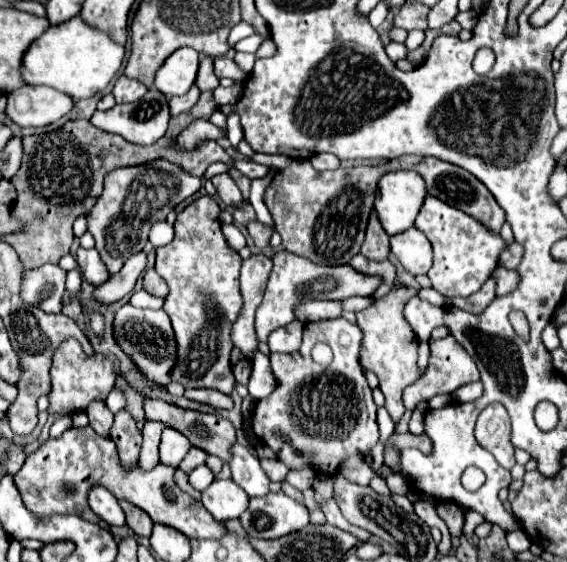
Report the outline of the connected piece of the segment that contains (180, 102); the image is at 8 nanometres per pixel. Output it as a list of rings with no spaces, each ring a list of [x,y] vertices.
[[[194,85],[186,95],[182,95],[182,97],[172,97],[172,99],[170,99],[170,115],[174,117],[174,115],[180,115],[180,113],[188,111],[190,107],[194,107],[194,103],[198,101],[198,97],[200,97],[200,91],[198,91],[196,85]]]

